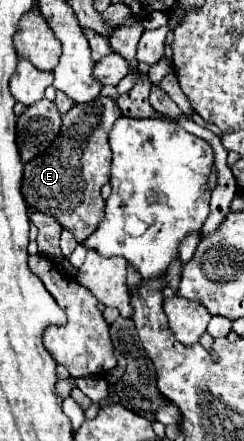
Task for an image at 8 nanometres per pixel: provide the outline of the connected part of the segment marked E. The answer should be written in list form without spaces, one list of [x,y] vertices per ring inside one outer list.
[[[105,95],[93,101],[93,105],[75,105],[71,111],[61,115],[61,131],[53,145],[23,167],[21,193],[27,207],[55,217],[61,227],[73,233],[77,243],[85,241],[85,237],[97,229],[105,213],[101,187],[109,181],[111,165],[107,135],[119,115],[121,111],[115,101]]]

